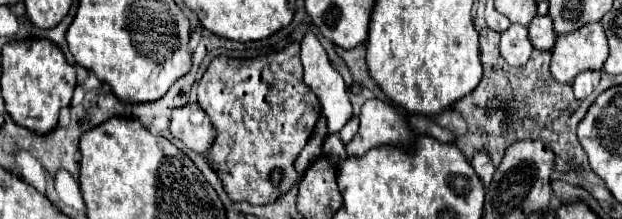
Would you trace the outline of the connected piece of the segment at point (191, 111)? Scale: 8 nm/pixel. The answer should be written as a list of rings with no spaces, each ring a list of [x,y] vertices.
[[[187,104],[173,112],[171,134],[197,154],[207,154],[215,142],[215,128],[199,104]]]

